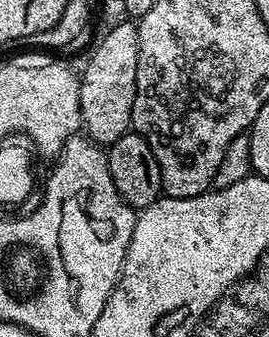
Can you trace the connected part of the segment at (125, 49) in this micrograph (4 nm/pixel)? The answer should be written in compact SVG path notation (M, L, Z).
M127 21L116 25L102 35L98 44L93 44L94 52L86 63L86 68L80 71L78 88L80 89L80 113L84 131L89 138L99 145L109 145L116 142L121 135L131 130L132 101L136 97L136 65L140 61L140 37L138 28L133 22Z

